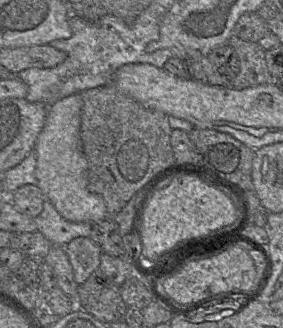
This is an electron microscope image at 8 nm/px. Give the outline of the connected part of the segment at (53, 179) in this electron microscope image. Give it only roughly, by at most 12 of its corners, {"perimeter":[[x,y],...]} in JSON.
{"perimeter":[[76,93],[49,105],[38,187],[74,223],[109,216],[88,189]]}

